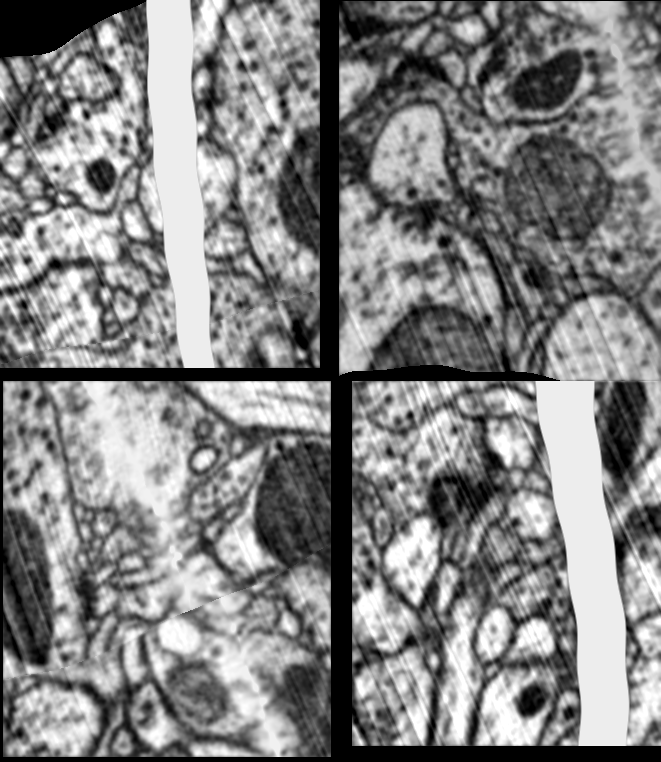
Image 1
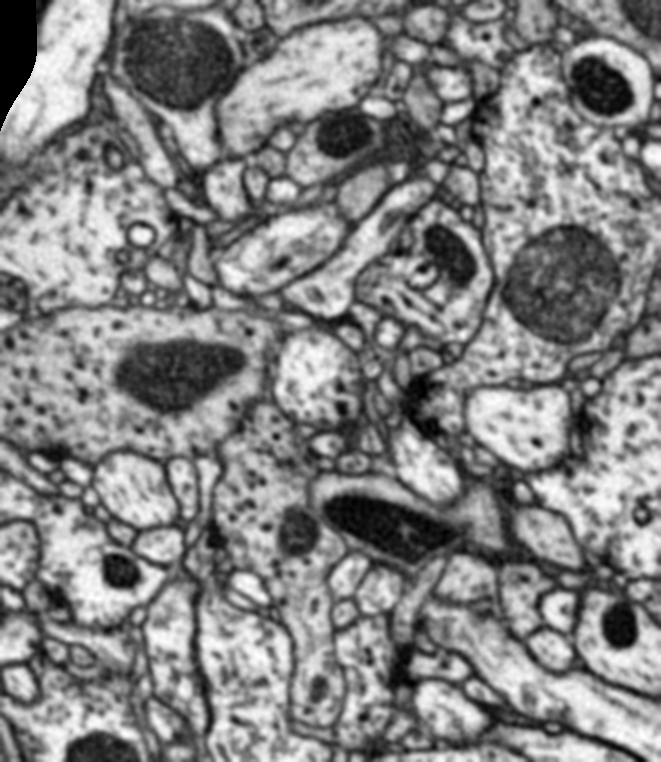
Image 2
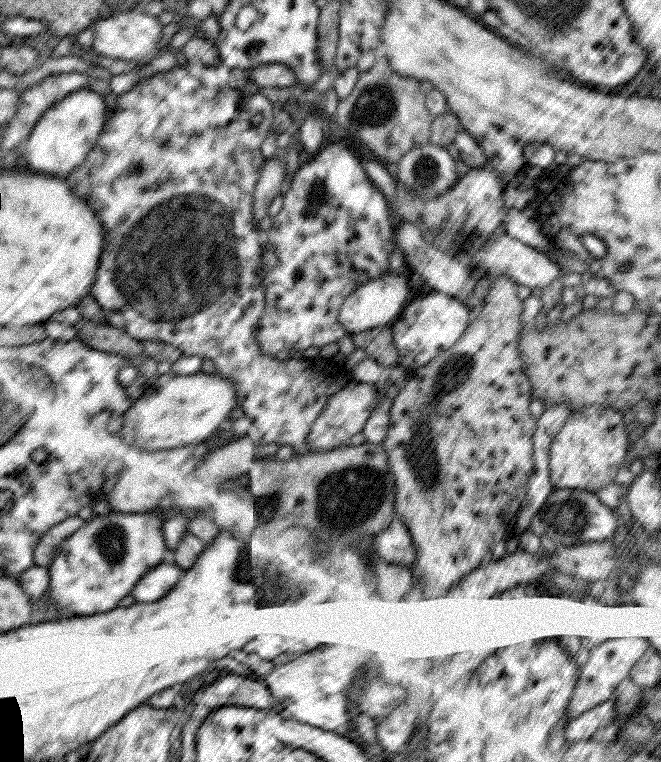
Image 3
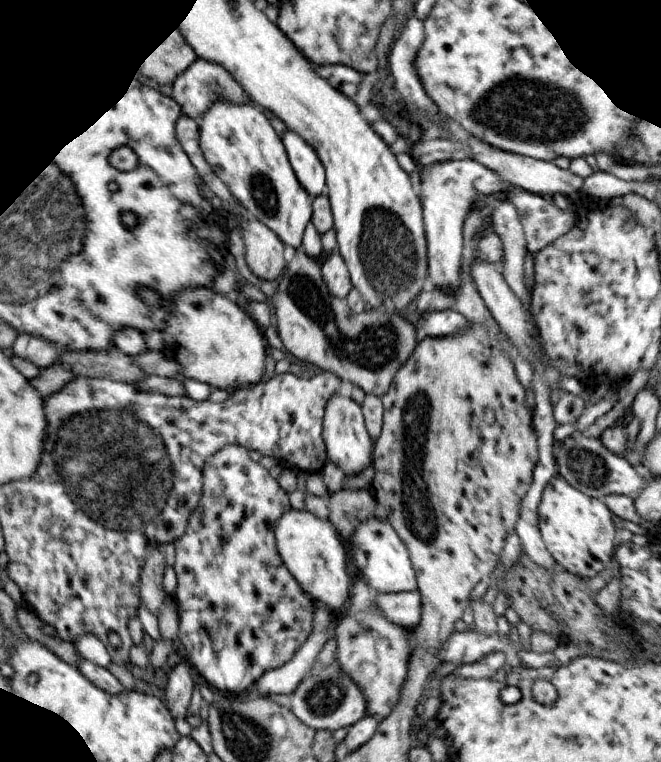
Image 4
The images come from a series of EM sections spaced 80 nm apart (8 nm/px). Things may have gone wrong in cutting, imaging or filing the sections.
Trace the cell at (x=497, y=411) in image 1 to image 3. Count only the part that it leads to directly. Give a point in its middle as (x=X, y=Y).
(x=393, y=544)

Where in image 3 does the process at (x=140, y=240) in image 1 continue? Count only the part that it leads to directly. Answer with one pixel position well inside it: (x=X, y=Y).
(x=576, y=516)

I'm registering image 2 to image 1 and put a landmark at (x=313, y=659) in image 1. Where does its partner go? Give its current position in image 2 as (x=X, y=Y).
(x=318, y=124)

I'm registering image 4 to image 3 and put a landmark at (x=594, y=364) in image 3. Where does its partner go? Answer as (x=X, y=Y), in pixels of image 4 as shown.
(x=554, y=597)

